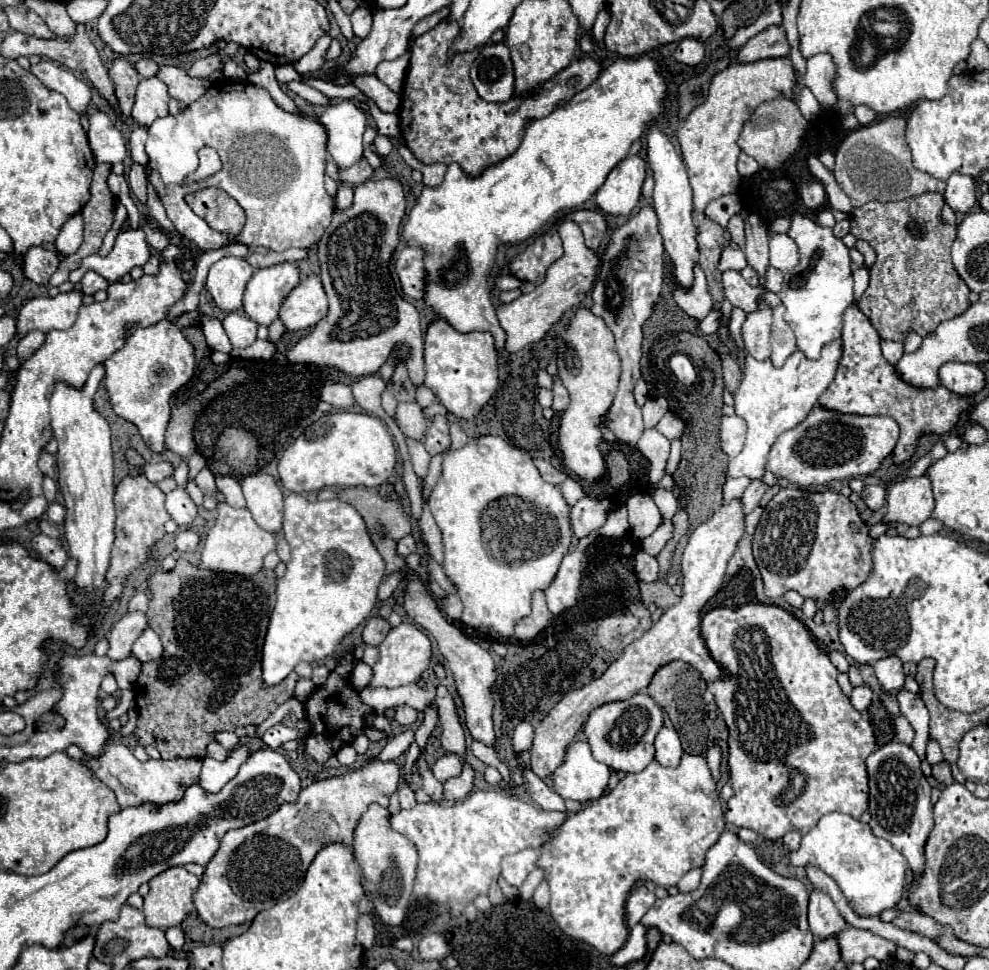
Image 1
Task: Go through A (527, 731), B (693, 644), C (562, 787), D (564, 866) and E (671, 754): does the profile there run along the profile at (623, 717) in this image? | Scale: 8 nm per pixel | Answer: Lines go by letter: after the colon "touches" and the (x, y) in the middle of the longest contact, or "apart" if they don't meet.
A: apart
B: touches (608, 702)
C: touches (596, 758)
D: touches (641, 770)
E: touches (654, 742)

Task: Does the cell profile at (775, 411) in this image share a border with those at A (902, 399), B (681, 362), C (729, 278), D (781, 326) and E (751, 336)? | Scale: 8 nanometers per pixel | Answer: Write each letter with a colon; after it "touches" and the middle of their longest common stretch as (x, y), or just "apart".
A: touches (835, 371)
B: apart
C: touches (740, 309)
D: touches (784, 362)
E: touches (744, 343)

